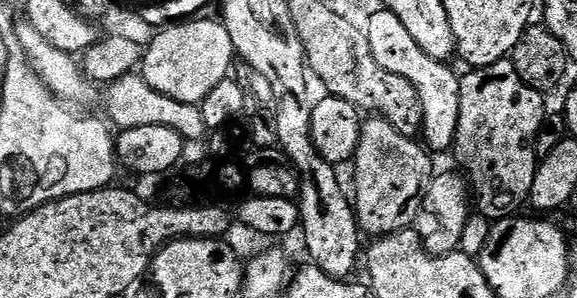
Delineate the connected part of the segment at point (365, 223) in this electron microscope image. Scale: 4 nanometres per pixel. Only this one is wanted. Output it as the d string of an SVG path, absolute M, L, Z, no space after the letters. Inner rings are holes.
M375 114L362 121L359 145L353 157L353 207L359 227L366 235L368 232L371 238L391 236L414 225L424 211L427 188L437 172L437 168L431 165L431 159L432 153L418 139L401 134L382 116Z

